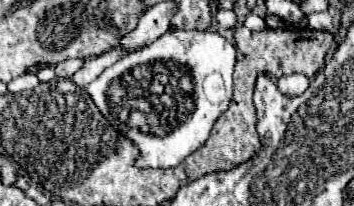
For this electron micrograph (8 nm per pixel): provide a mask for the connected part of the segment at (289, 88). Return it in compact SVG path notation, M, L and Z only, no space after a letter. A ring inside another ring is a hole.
M292 74L292 76L282 76L278 80L278 88L286 96L300 96L308 88L308 78L304 74Z

